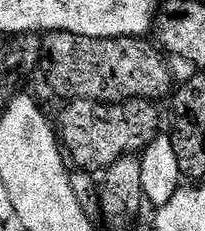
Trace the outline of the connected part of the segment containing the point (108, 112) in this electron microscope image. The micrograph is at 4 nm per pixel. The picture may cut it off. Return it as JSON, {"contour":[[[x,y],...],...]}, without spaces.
{"contour":[[[72,100],[66,107],[63,117],[57,120],[61,144],[83,170],[106,170],[121,158],[142,154],[161,135],[158,107],[149,100],[123,100],[119,104]]]}

